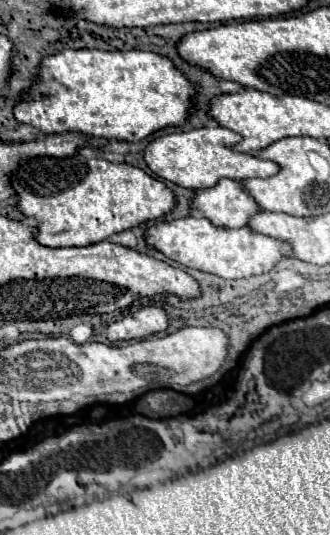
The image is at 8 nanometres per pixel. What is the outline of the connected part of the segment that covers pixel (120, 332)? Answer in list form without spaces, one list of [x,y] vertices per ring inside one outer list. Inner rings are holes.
[[[142,307],[140,311],[128,313],[126,317],[118,319],[116,323],[108,325],[106,337],[108,341],[132,341],[132,339],[146,339],[154,333],[166,331],[168,315],[162,307]]]

